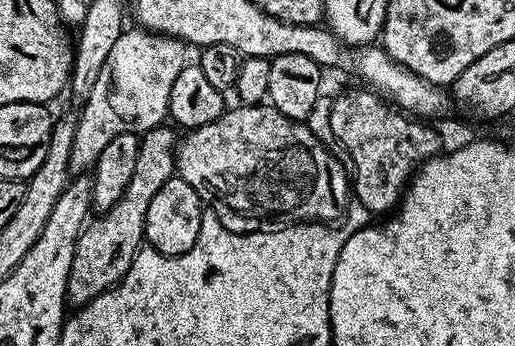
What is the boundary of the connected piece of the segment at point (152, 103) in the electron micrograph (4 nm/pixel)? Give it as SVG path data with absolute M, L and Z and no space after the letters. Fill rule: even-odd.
M126 29L118 37L90 97L83 100L80 119L75 120L76 133L70 151L69 172L73 176L91 172L102 149L127 131L143 133L161 126L169 118L170 89L184 67L189 66L189 48L172 35L160 35L156 31Z

